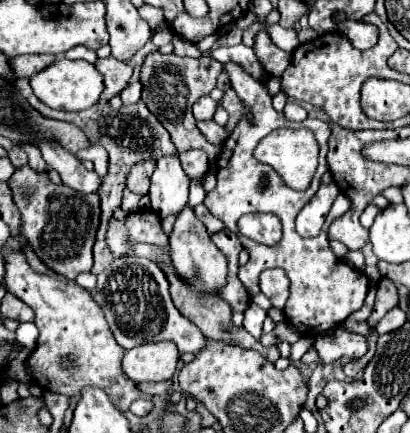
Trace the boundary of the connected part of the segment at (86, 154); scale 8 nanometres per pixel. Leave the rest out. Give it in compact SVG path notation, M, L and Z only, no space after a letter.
M94 143L94 145L78 151L76 157L78 157L78 159L88 159L88 161L92 161L96 173L98 173L100 177L106 177L106 173L108 173L108 153L104 151L104 147L100 147L100 145Z

